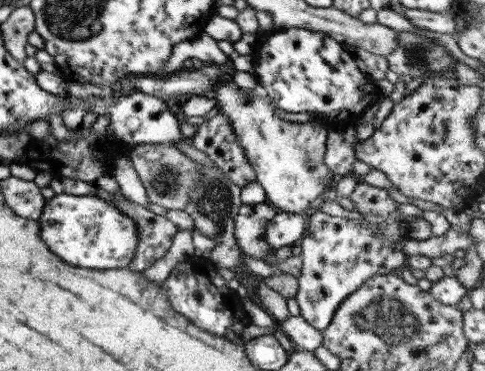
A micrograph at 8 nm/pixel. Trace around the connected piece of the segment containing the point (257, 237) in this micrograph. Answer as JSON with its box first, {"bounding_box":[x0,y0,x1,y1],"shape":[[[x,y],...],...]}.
{"bounding_box":[234,203,278,259],"shape":[[[241,203],[238,215],[234,217],[234,237],[244,256],[264,259],[273,247],[266,243],[266,225],[278,213],[270,203],[244,205]]]}

